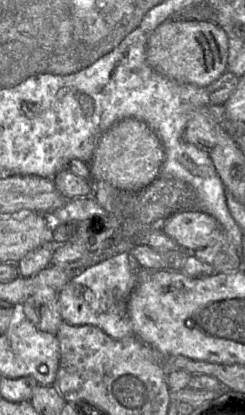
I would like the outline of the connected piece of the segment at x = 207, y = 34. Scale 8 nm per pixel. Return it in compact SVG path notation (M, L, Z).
M167 20L150 35L146 58L159 74L177 82L208 87L228 69L228 36L214 22Z

